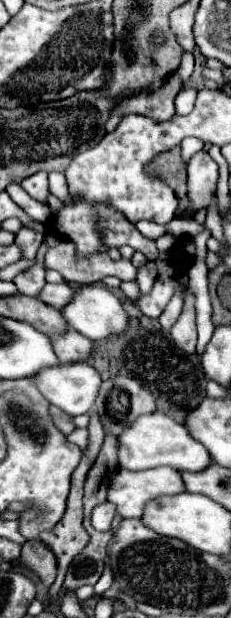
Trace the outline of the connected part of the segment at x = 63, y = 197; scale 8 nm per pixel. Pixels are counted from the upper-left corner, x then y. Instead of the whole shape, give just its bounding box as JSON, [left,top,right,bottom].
[48,172,73,204]

